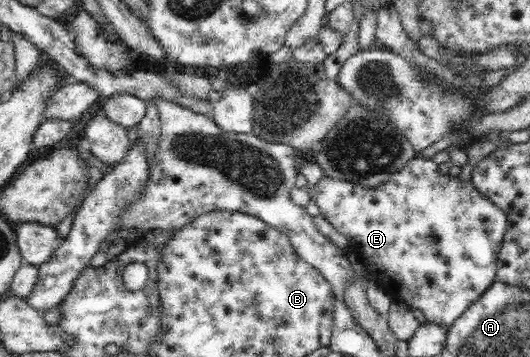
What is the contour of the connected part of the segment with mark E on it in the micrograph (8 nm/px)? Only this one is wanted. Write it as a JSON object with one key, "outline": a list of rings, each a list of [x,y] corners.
{"outline":[[[411,159],[404,168],[392,173],[386,182],[376,186],[362,186],[358,185],[357,182],[325,175],[308,191],[311,198],[320,207],[321,215],[347,238],[349,249],[358,252],[364,263],[364,268],[370,271],[371,279],[376,280],[391,297],[398,295],[413,309],[420,309],[428,322],[451,326],[497,280],[496,260],[499,256],[498,253],[504,233],[506,233],[507,216],[497,205],[494,205],[493,201],[490,201],[485,194],[482,194],[472,181],[464,183],[460,179],[448,177],[448,175],[440,172],[438,166],[432,159]]]}

